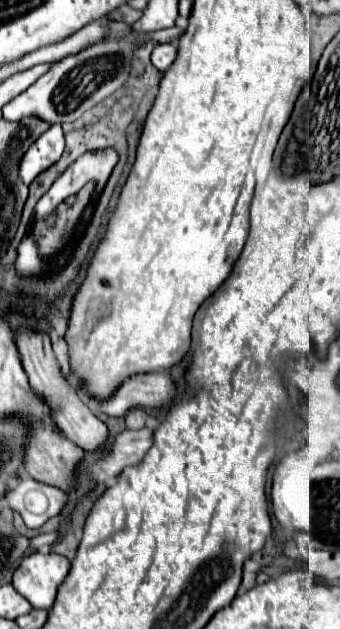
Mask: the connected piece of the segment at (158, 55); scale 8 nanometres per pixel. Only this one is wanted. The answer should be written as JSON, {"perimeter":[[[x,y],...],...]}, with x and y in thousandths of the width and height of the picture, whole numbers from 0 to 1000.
{"perimeter":[[[494,68],[494,72],[459,72],[453,81],[447,81],[447,100],[453,100],[453,107],[471,110],[471,113],[482,116],[482,113],[512,100],[518,84],[524,84],[524,78],[518,78],[512,68]]]}

